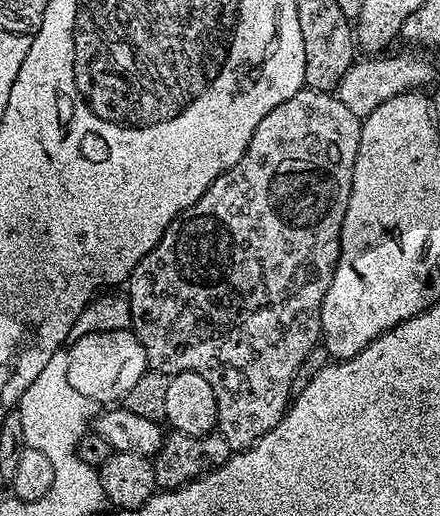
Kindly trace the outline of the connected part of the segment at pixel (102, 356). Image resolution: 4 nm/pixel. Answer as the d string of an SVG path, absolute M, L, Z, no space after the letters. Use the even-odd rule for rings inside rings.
M129 328L84 335L74 343L66 353L68 383L72 383L72 387L76 387L80 395L92 399L95 403L121 402L122 397L128 395L128 390L138 382L140 375L148 371L144 347L138 341L138 336Z

